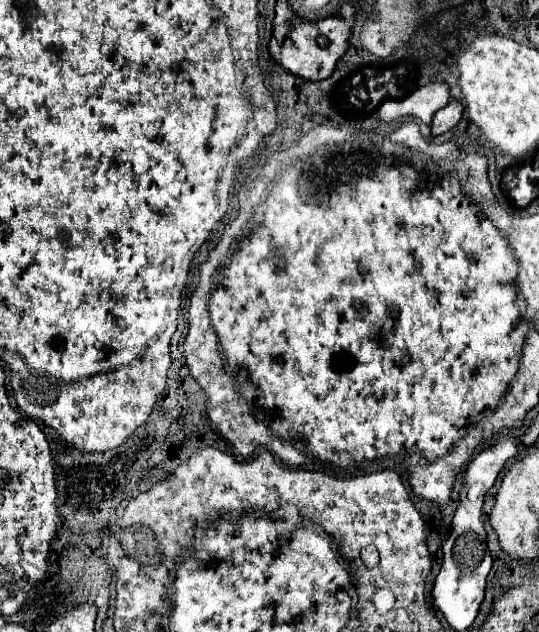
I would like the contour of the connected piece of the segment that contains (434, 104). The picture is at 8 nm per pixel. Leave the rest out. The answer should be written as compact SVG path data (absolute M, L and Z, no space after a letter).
M427 84L417 88L411 96L403 100L387 100L379 108L379 118L383 122L397 122L401 118L417 118L425 124L431 122L433 114L451 100L447 84Z

